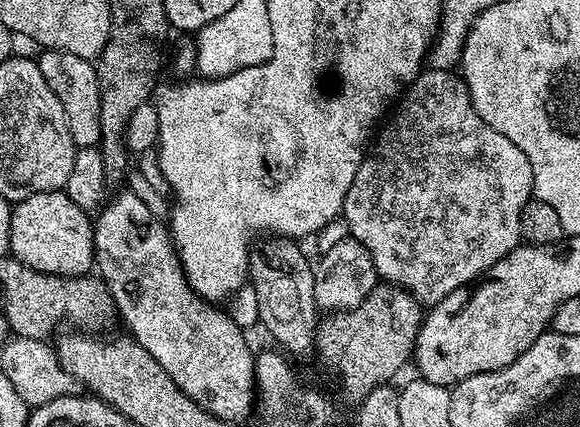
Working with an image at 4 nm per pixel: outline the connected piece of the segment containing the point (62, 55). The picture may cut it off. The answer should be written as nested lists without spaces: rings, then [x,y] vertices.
[[[47,48],[39,51],[36,59],[40,66],[40,74],[44,74],[44,82],[60,98],[60,106],[64,106],[64,118],[68,122],[68,134],[72,134],[75,149],[98,148],[102,143],[100,134],[100,82],[94,60],[85,60],[76,54],[68,54],[68,50]]]

